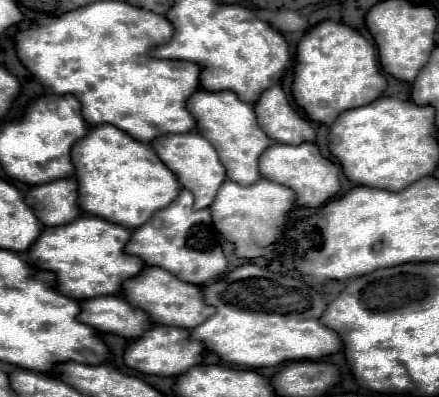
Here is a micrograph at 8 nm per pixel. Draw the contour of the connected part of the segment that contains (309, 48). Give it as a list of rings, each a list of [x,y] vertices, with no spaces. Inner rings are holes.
[[[322,21],[312,27],[296,47],[292,99],[312,121],[332,125],[334,119],[352,107],[372,103],[386,87],[384,75],[376,67],[376,51],[358,31],[344,23]]]

